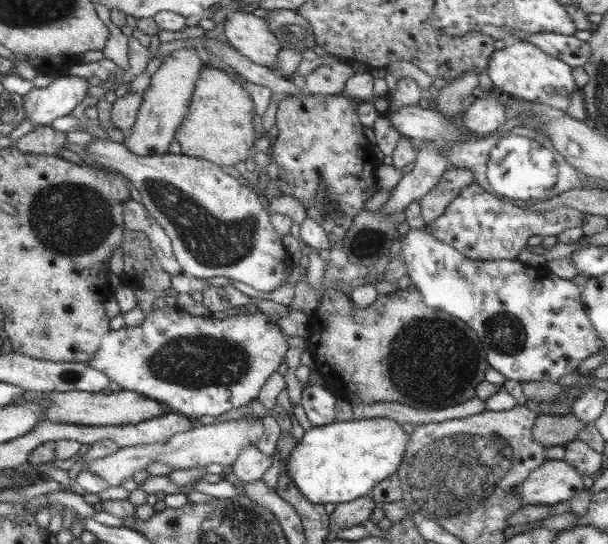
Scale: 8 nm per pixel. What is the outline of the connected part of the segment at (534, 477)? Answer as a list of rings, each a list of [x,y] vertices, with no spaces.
[[[547,459],[537,470],[532,471],[523,482],[516,496],[525,505],[547,505],[570,500],[586,489],[580,473],[565,460]]]

